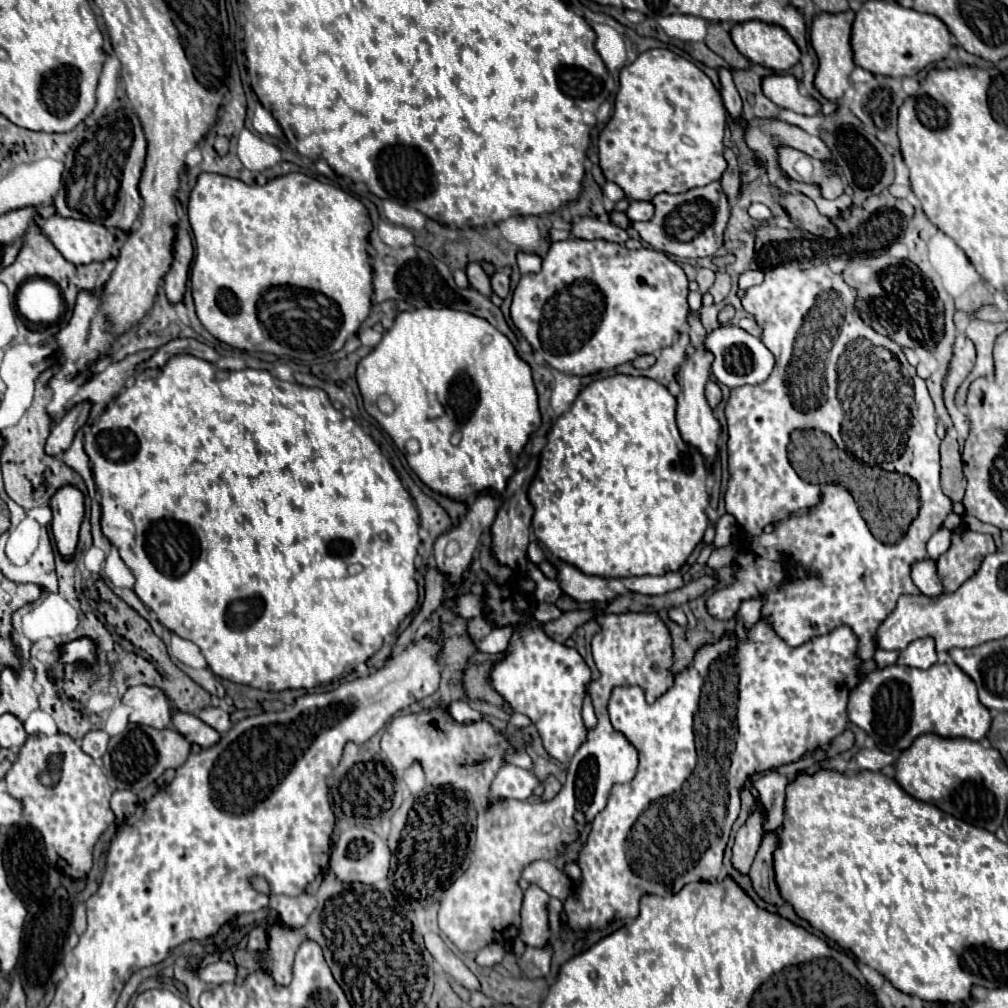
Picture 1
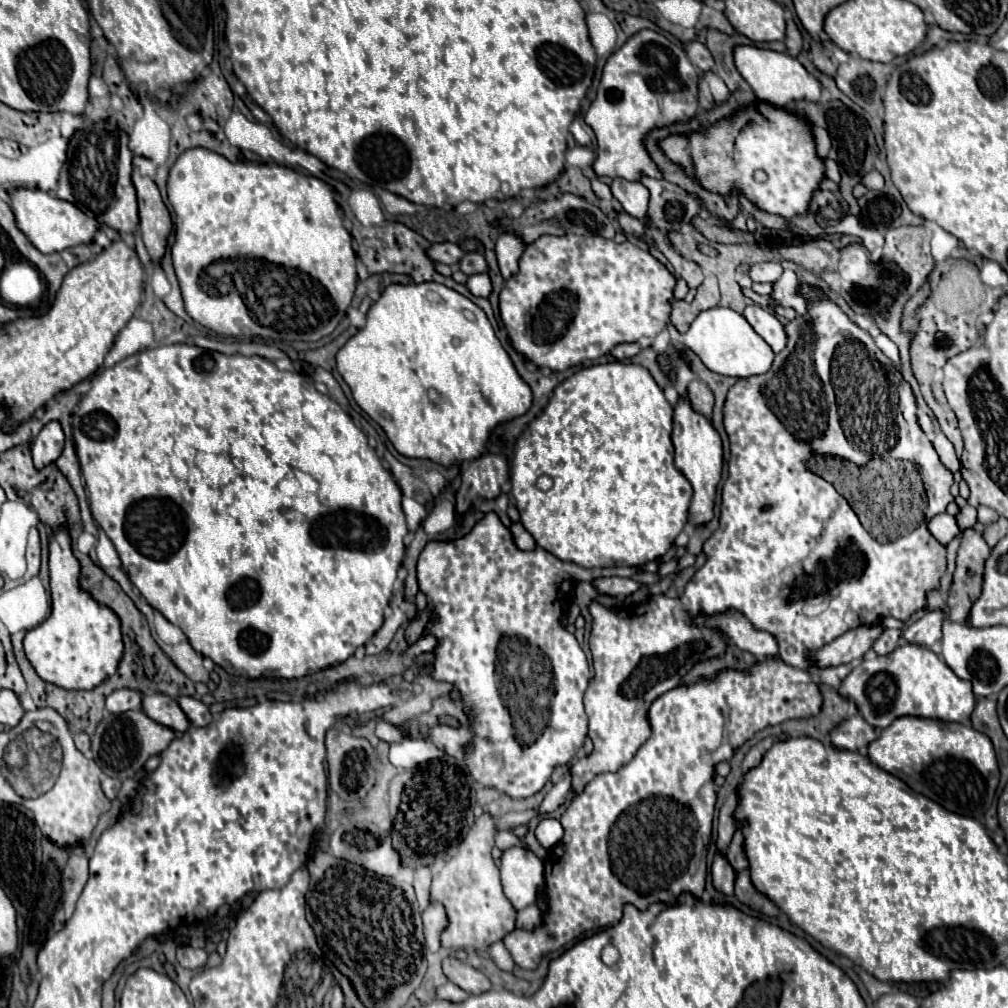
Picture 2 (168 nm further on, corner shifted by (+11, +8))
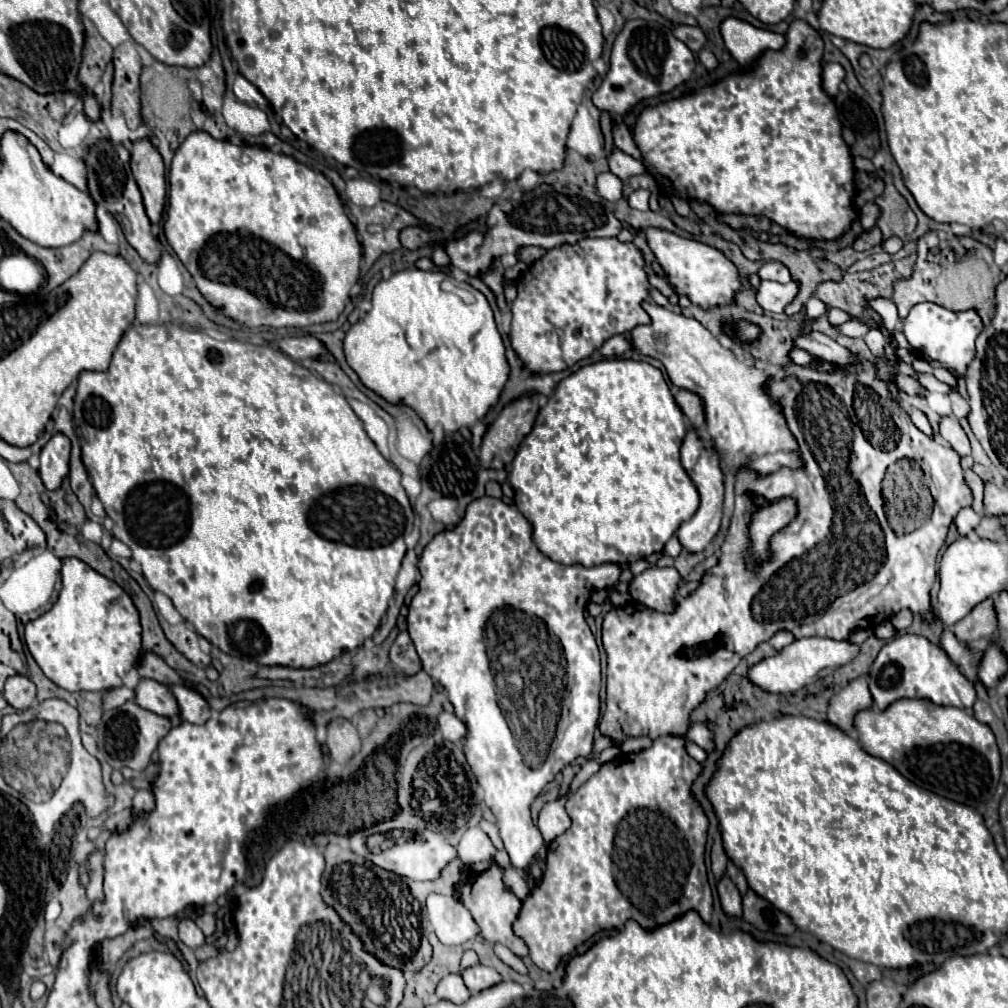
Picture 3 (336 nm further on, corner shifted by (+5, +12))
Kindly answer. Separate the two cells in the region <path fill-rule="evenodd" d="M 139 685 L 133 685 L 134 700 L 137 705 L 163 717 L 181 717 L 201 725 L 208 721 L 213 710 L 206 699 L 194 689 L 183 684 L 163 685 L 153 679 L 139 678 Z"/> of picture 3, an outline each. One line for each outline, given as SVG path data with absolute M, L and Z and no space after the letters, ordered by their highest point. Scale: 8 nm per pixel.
M139 678L139 685L133 685L134 700L137 705L163 717L179 715L179 707L168 685L153 679Z
M183 684L169 685L169 690L177 700L179 717L181 717L182 721L201 725L212 716L213 710L207 704L206 699L196 690L190 689Z

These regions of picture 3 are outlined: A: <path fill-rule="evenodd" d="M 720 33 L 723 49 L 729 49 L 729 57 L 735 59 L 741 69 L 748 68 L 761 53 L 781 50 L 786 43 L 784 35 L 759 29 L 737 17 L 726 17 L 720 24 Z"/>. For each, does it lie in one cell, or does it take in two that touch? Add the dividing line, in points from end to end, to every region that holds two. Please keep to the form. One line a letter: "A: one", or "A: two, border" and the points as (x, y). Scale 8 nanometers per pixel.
A: one

